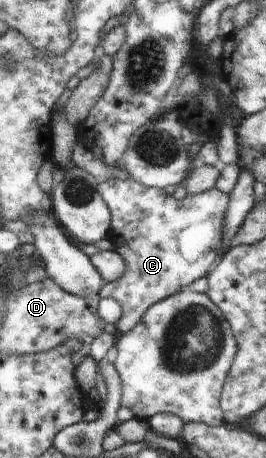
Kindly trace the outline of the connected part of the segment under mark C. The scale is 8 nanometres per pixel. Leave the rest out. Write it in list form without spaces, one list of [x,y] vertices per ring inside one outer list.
[[[118,178],[100,181],[97,190],[111,215],[106,239],[111,243],[110,249],[116,251],[126,263],[126,271],[122,273],[122,277],[118,277],[116,281],[105,282],[99,294],[102,298],[112,297],[114,301],[118,301],[122,315],[115,323],[117,335],[127,334],[134,329],[152,304],[178,293],[182,287],[197,279],[207,277],[224,257],[229,248],[224,245],[224,217],[228,211],[229,195],[215,187],[199,194],[188,193],[184,199],[177,200],[166,194],[163,189],[146,187],[132,179]]]

